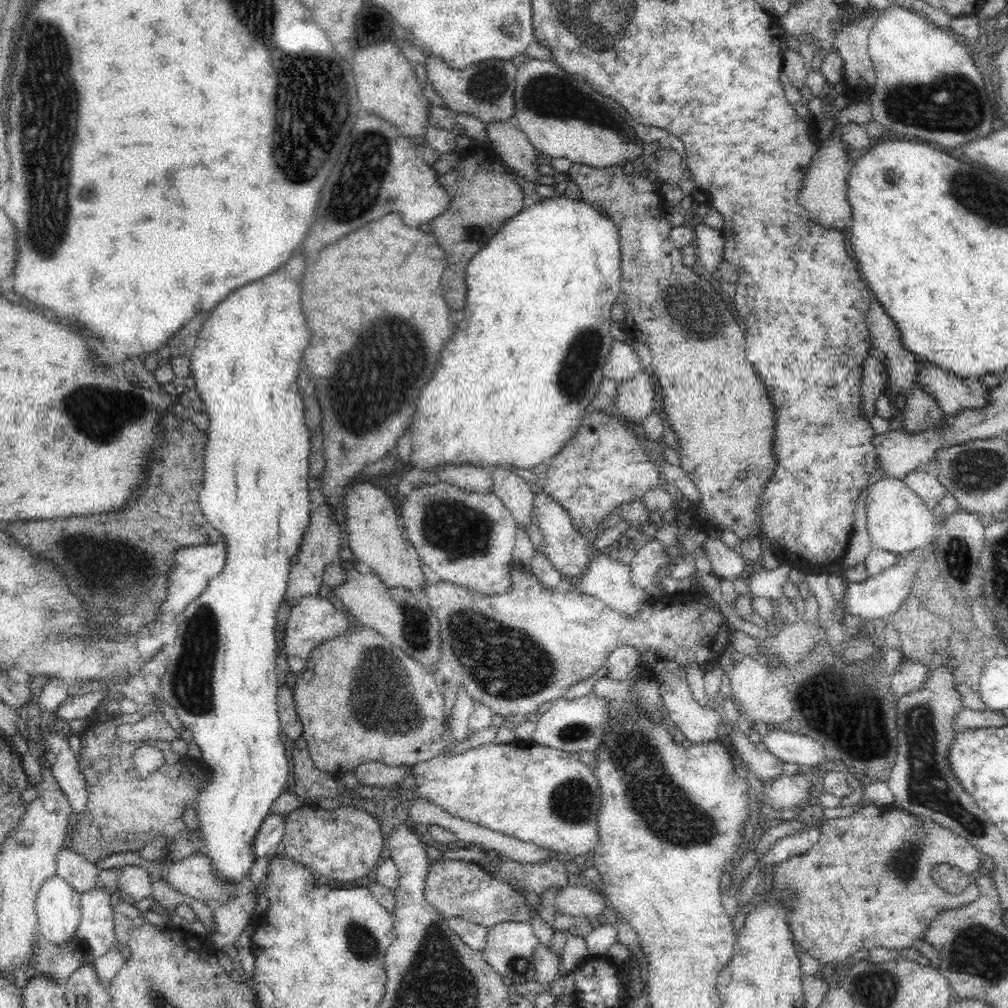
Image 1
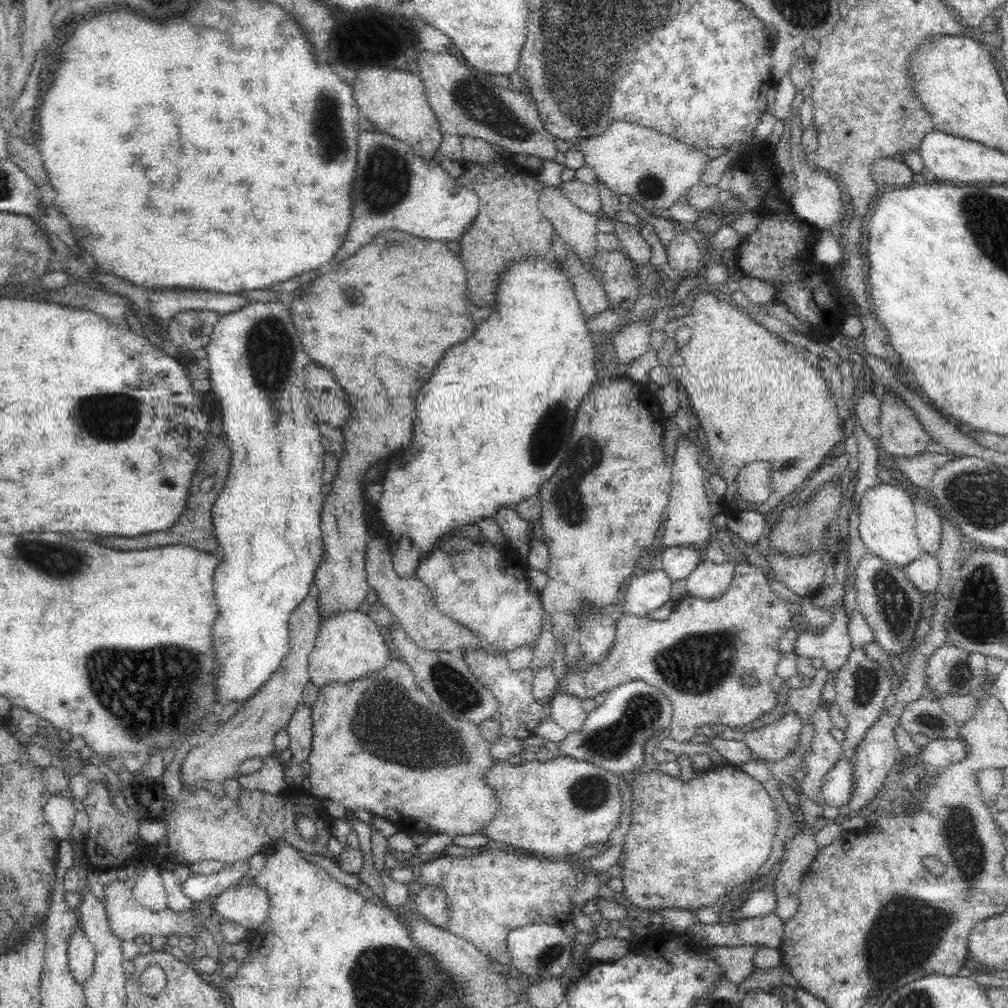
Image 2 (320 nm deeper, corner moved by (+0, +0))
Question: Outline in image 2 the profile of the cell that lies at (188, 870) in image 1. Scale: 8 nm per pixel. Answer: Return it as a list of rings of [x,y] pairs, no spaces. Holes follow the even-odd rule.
[[[239,883],[228,887],[214,900],[220,917],[251,929],[257,929],[267,919],[270,907],[268,893],[256,884]]]

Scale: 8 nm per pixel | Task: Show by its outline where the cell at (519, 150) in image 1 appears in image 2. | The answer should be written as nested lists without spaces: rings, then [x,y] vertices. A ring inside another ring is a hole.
[[[543,185],[543,191],[539,196],[539,209],[542,214],[554,225],[555,234],[558,235],[564,242],[566,250],[575,254],[580,263],[583,265],[584,269],[593,275],[593,277],[601,284],[601,274],[591,266],[591,262],[598,252],[599,248],[597,246],[597,229],[596,222],[600,217],[596,215],[590,215],[582,209],[574,206],[563,194],[560,189],[556,187]]]

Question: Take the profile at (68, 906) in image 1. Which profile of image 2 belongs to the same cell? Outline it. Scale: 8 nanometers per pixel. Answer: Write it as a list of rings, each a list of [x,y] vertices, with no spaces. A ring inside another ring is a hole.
[[[76,929],[68,943],[68,964],[77,984],[84,986],[94,976],[95,950],[92,943],[86,939],[83,929]]]

